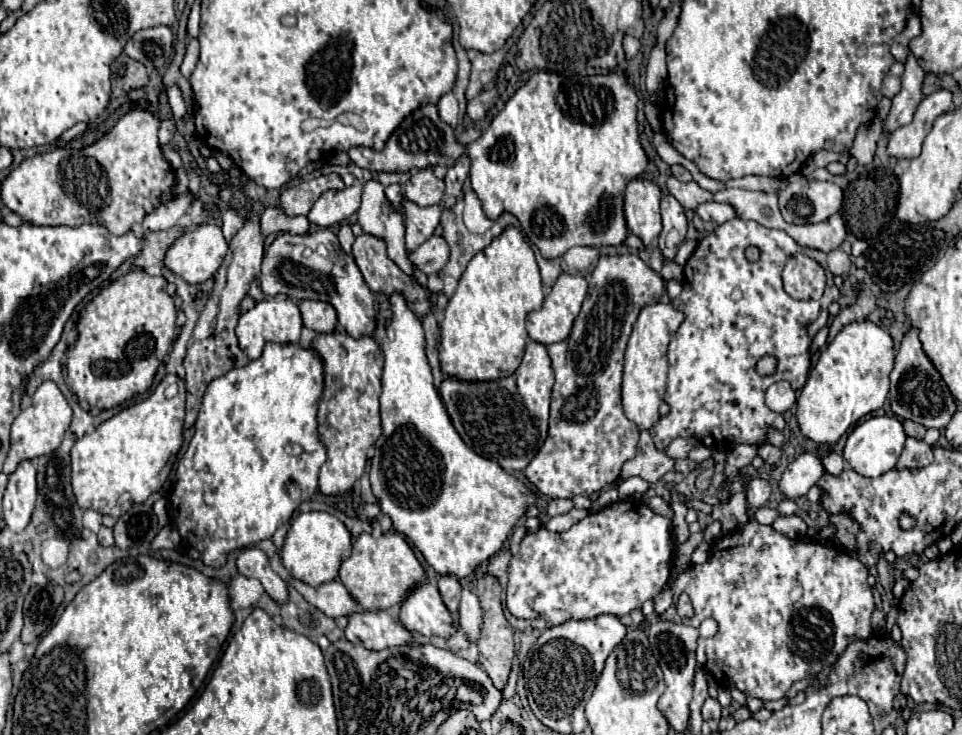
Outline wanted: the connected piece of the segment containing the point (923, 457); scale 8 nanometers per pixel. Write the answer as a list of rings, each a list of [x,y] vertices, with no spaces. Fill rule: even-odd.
[[[906,438],[904,452],[898,460],[898,468],[924,468],[932,462],[932,446],[928,446],[924,440]]]

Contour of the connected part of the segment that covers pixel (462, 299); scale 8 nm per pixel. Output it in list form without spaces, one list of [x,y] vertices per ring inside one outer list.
[[[508,228],[504,234],[500,234],[486,250],[478,252],[466,272],[462,274],[458,288],[454,296],[450,298],[444,320],[440,322],[440,368],[442,374],[454,380],[464,382],[488,382],[498,380],[514,374],[514,370],[520,366],[524,356],[524,346],[528,340],[526,332],[526,316],[534,310],[542,308],[542,284],[540,284],[540,272],[534,260],[532,248],[526,244],[522,234],[516,228]]]

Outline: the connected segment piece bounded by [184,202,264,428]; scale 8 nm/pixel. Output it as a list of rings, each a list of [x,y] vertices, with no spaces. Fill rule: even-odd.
[[[254,202],[252,208],[254,208],[254,216],[248,218],[242,226],[242,230],[230,240],[230,250],[228,250],[220,270],[216,272],[212,296],[208,298],[208,302],[198,318],[198,324],[194,328],[194,334],[192,334],[192,346],[188,348],[188,354],[184,358],[184,368],[186,368],[184,382],[186,382],[186,390],[188,390],[184,428],[192,428],[196,416],[198,416],[202,394],[208,388],[208,384],[216,376],[224,376],[232,368],[236,368],[236,366],[242,368],[250,362],[246,352],[242,352],[242,348],[238,346],[238,338],[234,334],[234,328],[236,328],[236,322],[240,318],[240,302],[248,294],[250,284],[256,278],[256,272],[260,270],[262,258],[264,258],[264,248],[262,248],[264,236],[260,234],[260,224],[258,224],[258,214],[260,214],[262,206],[258,202]]]

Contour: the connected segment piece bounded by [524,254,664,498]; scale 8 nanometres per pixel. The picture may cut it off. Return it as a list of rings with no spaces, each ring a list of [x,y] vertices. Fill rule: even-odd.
[[[626,254],[626,256],[602,256],[602,258],[598,260],[598,264],[596,264],[596,268],[594,268],[594,272],[592,272],[592,276],[590,276],[588,298],[586,298],[584,304],[582,304],[582,310],[580,310],[580,314],[578,314],[578,320],[576,320],[572,332],[570,332],[568,342],[564,340],[562,344],[550,346],[550,352],[552,352],[552,356],[554,356],[552,368],[554,368],[554,374],[556,374],[556,384],[554,384],[554,388],[552,388],[552,404],[550,404],[550,430],[548,430],[546,442],[542,444],[542,448],[538,450],[538,454],[532,458],[532,462],[530,462],[530,464],[526,466],[526,470],[524,470],[528,482],[530,482],[532,486],[536,486],[536,490],[538,490],[540,494],[544,494],[544,496],[548,496],[548,498],[572,498],[572,496],[576,496],[576,494],[580,494],[580,496],[592,496],[592,494],[600,492],[602,488],[614,484],[614,482],[618,480],[618,476],[620,476],[622,464],[624,464],[626,460],[634,458],[634,454],[636,454],[636,444],[638,444],[638,426],[636,426],[632,420],[628,420],[628,416],[624,414],[622,396],[620,396],[620,392],[622,392],[620,388],[622,388],[624,350],[626,350],[628,336],[630,336],[630,332],[632,332],[632,324],[634,324],[636,318],[638,318],[638,312],[642,310],[642,306],[660,300],[660,296],[662,296],[662,292],[664,292],[664,286],[662,286],[662,284],[664,284],[662,278],[660,278],[656,272],[652,272],[652,270],[650,270],[638,256],[634,256],[634,254]]]

